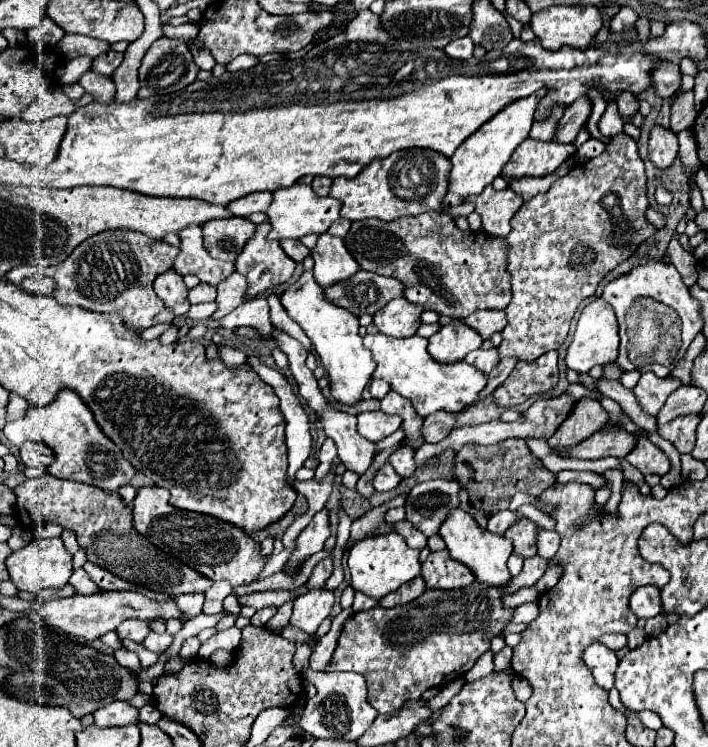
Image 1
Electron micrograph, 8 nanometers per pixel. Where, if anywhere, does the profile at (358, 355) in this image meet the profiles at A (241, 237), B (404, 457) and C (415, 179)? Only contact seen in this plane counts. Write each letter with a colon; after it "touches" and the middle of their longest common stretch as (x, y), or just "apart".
A: apart
B: apart
C: apart

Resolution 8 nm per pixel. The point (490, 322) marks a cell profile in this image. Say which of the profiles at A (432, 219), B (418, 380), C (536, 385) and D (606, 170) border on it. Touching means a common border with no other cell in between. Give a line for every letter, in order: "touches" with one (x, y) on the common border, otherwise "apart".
A: touches (483, 309)
B: apart
C: apart
D: touches (506, 318)

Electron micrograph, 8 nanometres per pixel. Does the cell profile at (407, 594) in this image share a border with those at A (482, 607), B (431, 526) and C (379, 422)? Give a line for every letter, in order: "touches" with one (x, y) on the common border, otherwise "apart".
A: touches (403, 604)
B: apart
C: apart

